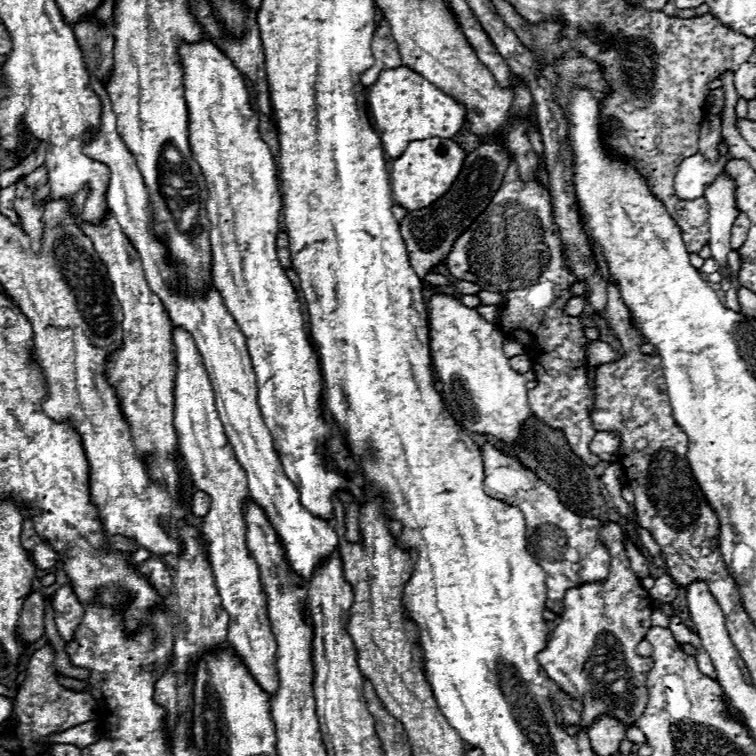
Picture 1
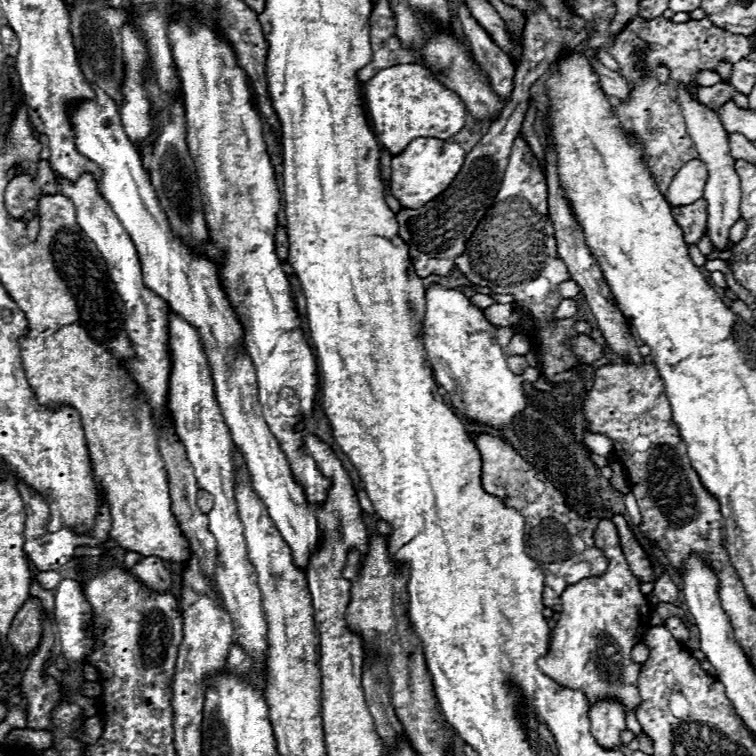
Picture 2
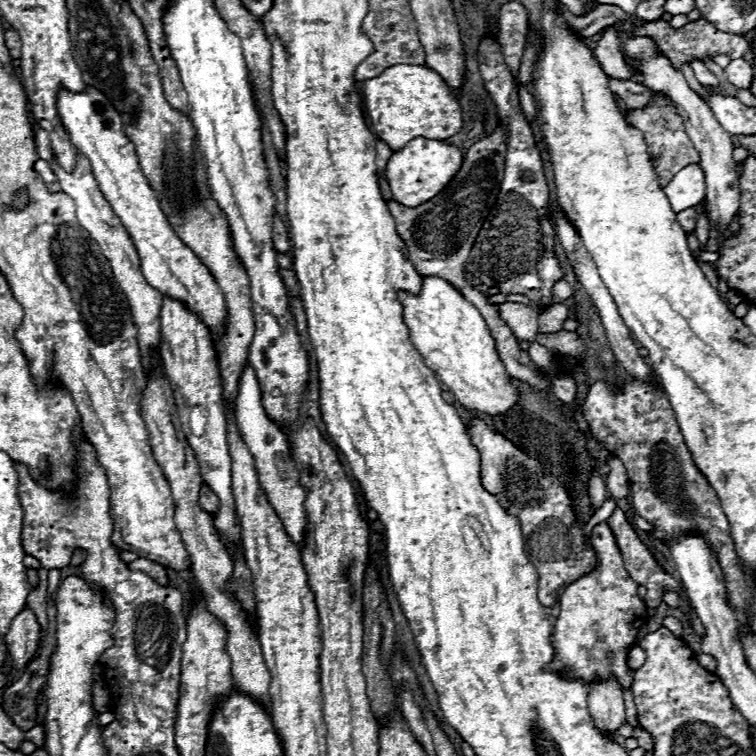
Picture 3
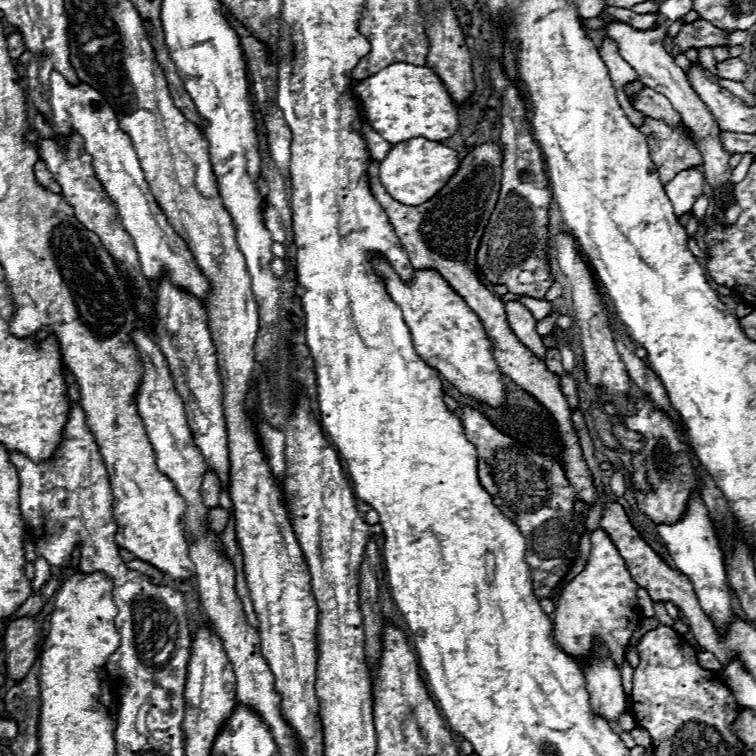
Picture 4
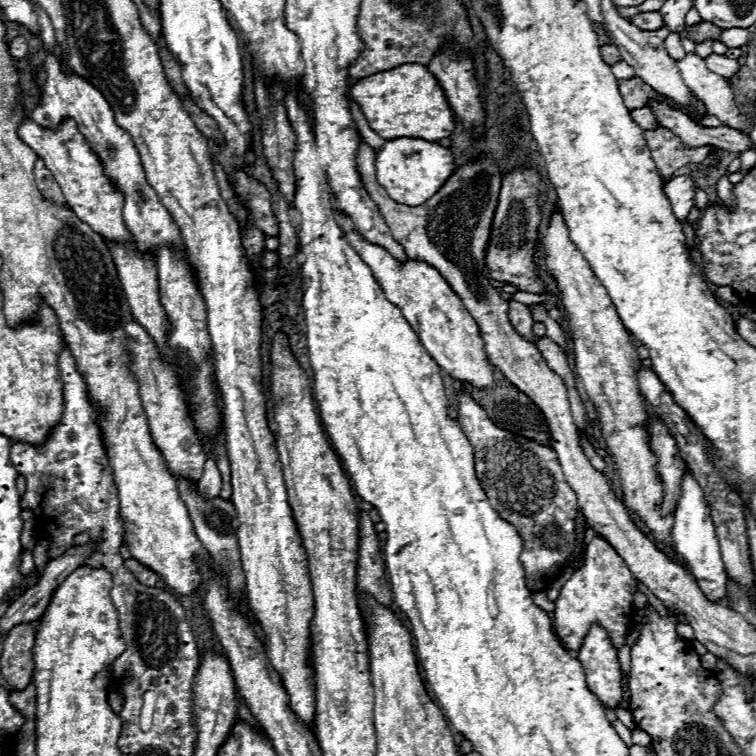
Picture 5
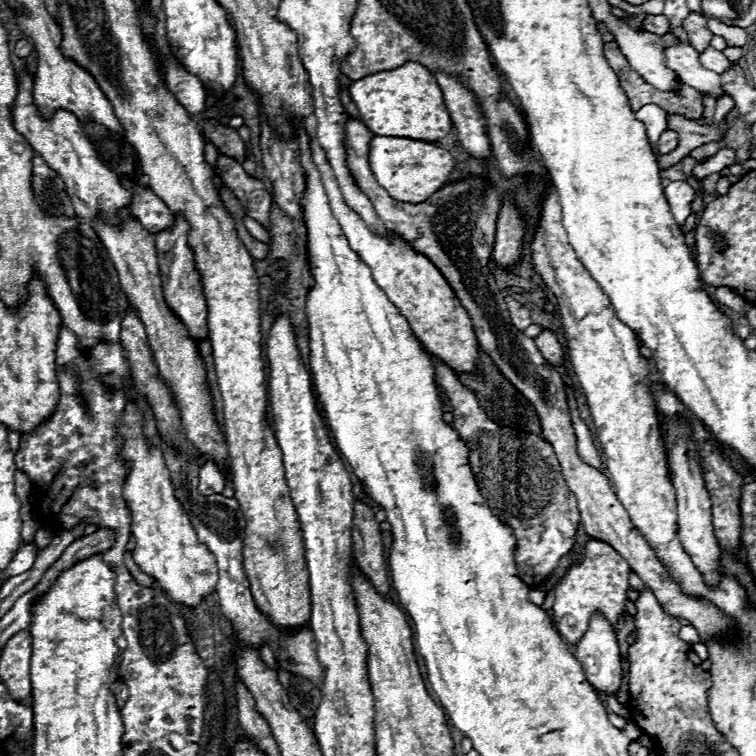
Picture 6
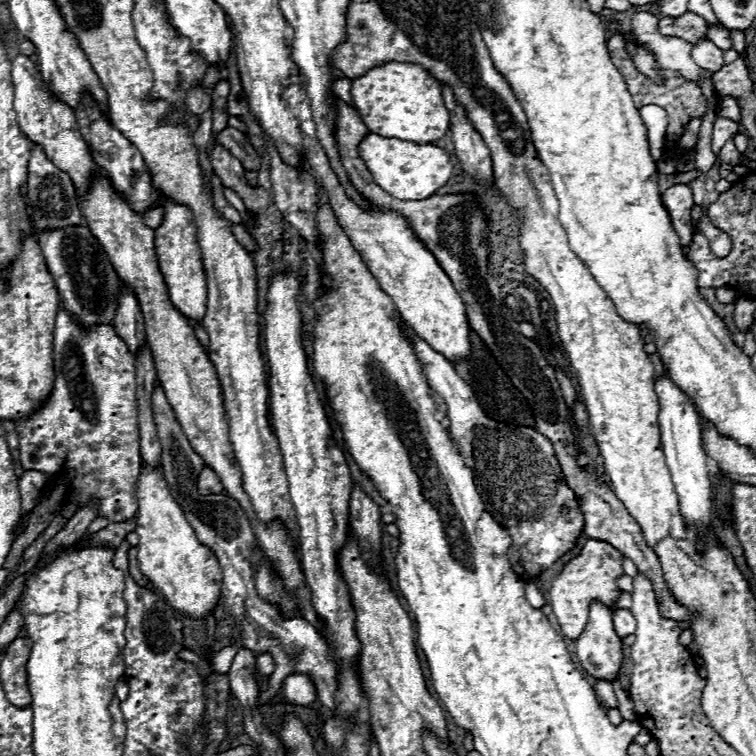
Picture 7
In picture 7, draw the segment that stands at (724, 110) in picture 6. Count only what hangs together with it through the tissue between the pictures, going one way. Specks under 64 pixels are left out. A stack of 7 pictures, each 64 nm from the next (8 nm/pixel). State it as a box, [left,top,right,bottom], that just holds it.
[717,96,740,122]

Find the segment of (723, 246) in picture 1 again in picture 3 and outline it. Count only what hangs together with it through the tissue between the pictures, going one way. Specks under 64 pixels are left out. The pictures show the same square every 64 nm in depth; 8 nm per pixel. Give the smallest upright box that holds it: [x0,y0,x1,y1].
[618,32,740,232]

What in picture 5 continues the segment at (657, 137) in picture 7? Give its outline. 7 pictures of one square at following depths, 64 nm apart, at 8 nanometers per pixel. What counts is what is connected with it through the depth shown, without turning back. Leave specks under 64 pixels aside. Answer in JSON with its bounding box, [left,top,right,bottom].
[630,107,660,130]

